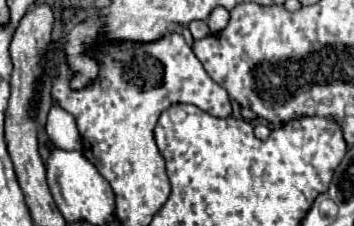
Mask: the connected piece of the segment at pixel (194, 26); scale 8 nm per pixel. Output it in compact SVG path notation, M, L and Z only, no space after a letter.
M192 21L190 23L190 33L192 33L194 39L202 39L202 37L210 35L212 31L210 31L210 27L208 27L206 21Z

